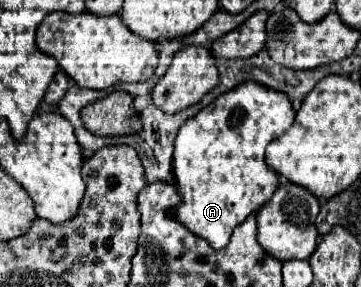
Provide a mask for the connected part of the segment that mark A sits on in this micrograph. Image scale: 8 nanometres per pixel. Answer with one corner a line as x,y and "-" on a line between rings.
255,80
237,84
233,90
217,96
213,104
199,110
191,120
187,120
175,138
173,174
181,194
181,208
177,208
177,220
185,224
193,234
209,240
213,248
223,248
229,244
231,232
239,226
251,212
257,212
269,196
273,196
279,186
279,174
267,164
265,148
271,140
281,136
295,122
295,110
285,92
265,88

